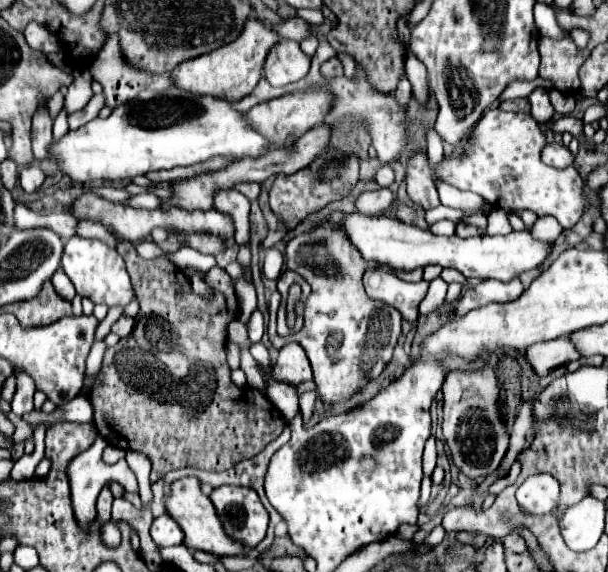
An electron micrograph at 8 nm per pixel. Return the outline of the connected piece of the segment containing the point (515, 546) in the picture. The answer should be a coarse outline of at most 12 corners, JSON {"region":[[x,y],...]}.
{"region":[[519,535],[501,539],[505,553],[523,553],[523,539]]}

